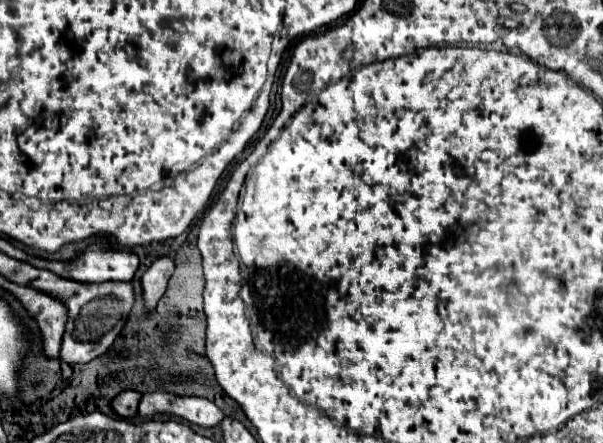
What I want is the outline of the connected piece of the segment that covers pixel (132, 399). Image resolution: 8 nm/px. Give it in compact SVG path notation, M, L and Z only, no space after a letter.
M133 390L121 392L121 394L117 394L117 396L111 400L111 408L113 408L113 412L115 412L117 416L121 416L121 418L133 418L133 416L137 414L139 398L141 398L139 392L133 392Z

